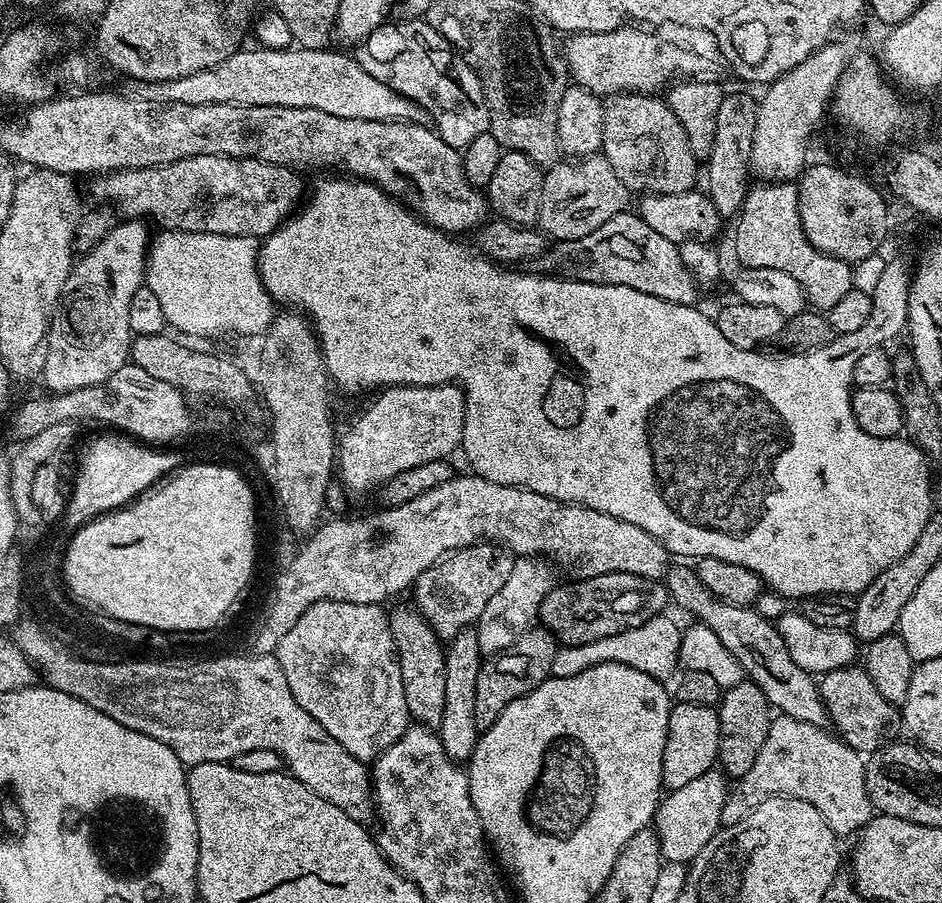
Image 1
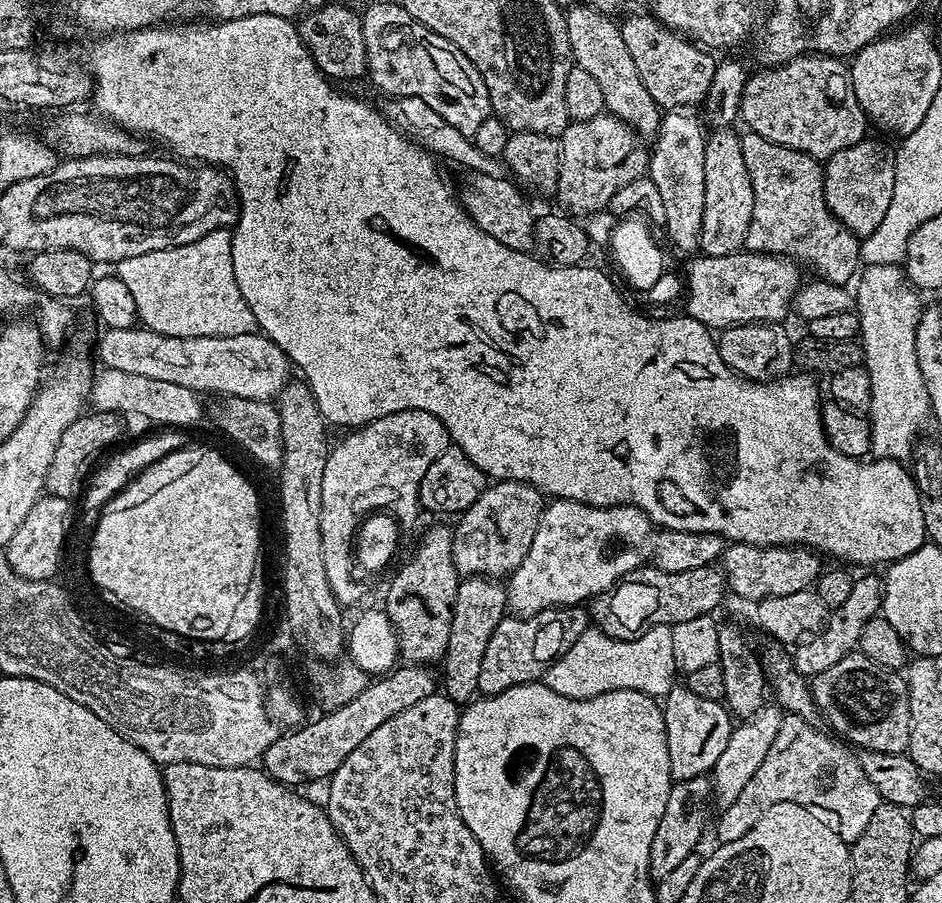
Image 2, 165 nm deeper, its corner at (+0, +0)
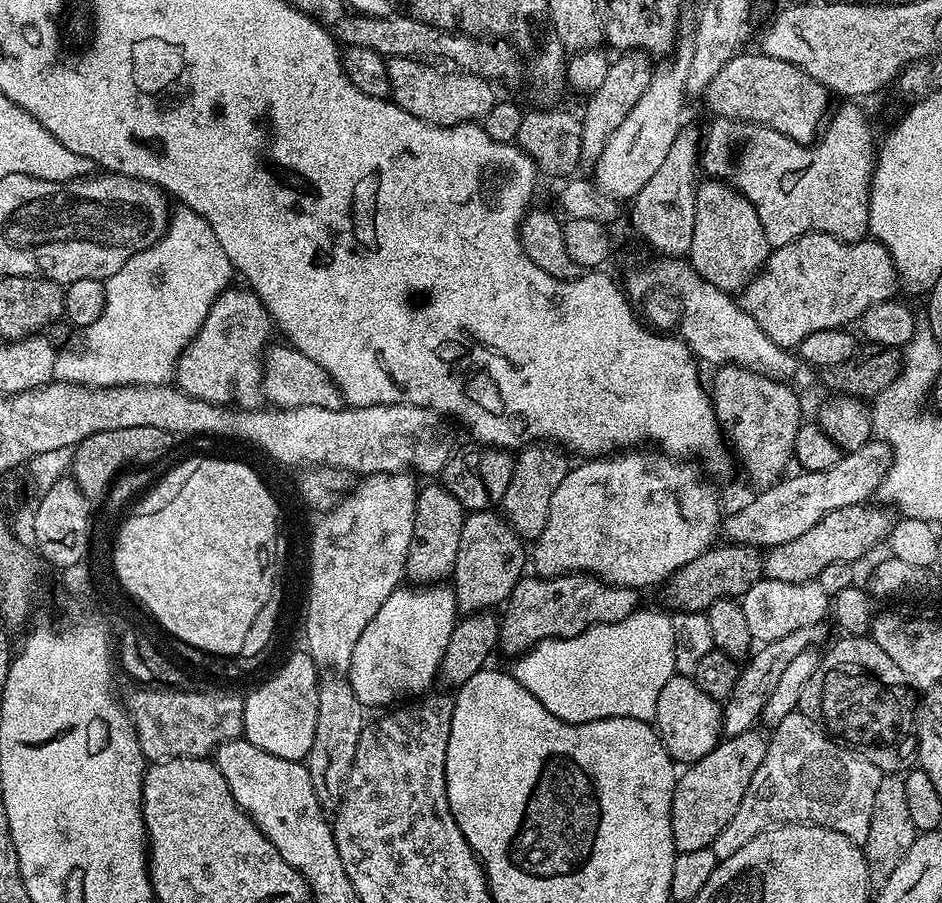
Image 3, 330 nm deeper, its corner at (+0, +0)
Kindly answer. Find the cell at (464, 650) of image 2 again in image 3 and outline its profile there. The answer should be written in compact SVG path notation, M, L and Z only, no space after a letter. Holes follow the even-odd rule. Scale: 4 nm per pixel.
M499 511L468 512L465 515L462 538L458 541L458 558L454 558L454 570L450 577L450 584L455 591L457 606L461 613L496 610L507 601L514 586L526 572L526 548L524 552L524 547L526 547L525 541Z

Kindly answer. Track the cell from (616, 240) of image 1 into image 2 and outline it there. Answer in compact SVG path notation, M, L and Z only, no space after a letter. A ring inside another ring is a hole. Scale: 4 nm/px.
M741 250L738 252L731 252L725 256L705 256L703 254L695 255L695 263L691 263L686 267L686 274L688 274L688 288L686 284L686 296L688 292L688 308L686 308L687 315L694 317L698 322L702 322L709 330L723 330L726 328L733 328L735 324L775 324L783 321L784 315L790 312L793 307L796 292L800 289L802 277L801 265L795 260L788 259L787 256L772 256L769 252L750 252Z

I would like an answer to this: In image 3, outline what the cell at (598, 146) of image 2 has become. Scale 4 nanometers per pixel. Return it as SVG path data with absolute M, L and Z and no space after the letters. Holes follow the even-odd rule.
M628 50L617 55L612 60L610 70L606 70L606 79L597 92L587 97L588 105L582 111L582 138L580 139L580 158L584 162L595 162L602 154L607 140L618 126L622 125L623 119L630 114L631 108L642 94L645 93L654 67L653 57L639 50Z

